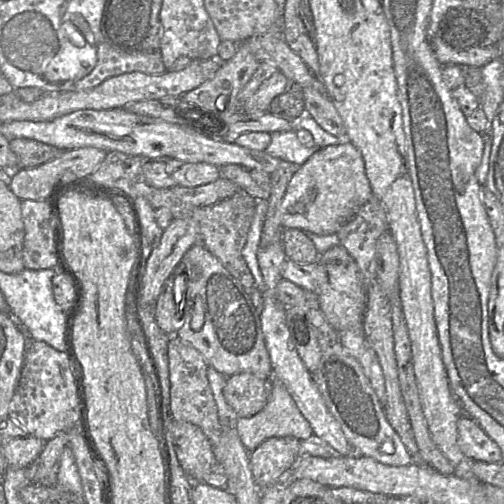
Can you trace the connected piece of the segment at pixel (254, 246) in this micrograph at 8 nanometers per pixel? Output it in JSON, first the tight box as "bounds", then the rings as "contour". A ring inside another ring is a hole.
{"bounds":[242,200,268,293],"contour":[[[258,200],[247,240],[242,250],[243,258],[254,278],[256,287],[261,291],[261,293],[263,293],[264,281],[258,263],[257,252],[260,247],[260,240],[267,208],[268,200]]]}

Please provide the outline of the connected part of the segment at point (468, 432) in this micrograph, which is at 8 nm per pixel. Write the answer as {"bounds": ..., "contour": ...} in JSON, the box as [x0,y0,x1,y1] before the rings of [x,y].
{"bounds":[457,415,503,463],"contour":[[[462,415],[457,422],[458,445],[470,460],[488,463],[503,462],[500,447],[469,416]]]}

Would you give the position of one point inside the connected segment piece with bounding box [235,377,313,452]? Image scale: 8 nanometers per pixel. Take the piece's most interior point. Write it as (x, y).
(280, 417)

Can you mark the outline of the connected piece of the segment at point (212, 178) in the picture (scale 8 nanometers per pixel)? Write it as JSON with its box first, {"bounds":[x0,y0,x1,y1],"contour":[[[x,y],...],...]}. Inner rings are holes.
{"bounds":[166,159,221,187],"contour":[[[177,159],[166,160],[166,171],[183,187],[197,187],[217,181],[221,174],[219,168],[208,163],[190,163]]]}

